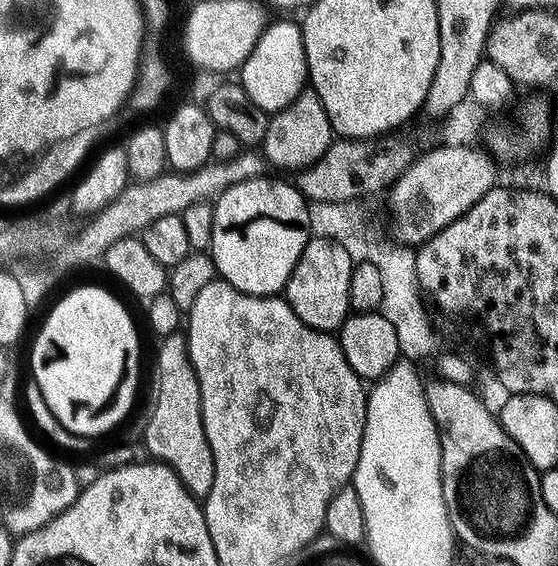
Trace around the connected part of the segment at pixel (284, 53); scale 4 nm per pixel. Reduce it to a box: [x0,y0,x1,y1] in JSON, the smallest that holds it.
[238,22,308,112]

